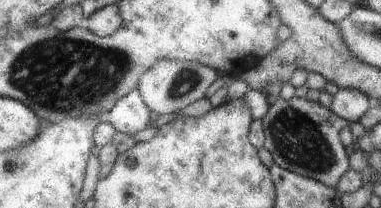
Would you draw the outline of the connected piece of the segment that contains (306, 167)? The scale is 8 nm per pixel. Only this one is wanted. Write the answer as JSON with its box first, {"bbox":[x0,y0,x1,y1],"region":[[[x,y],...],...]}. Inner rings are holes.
{"bbox":[261,96,349,190],"region":[[[292,96],[288,100],[278,99],[268,106],[266,113],[261,117],[261,125],[265,136],[263,147],[272,156],[274,164],[279,165],[282,169],[312,178],[334,190],[338,179],[349,168],[348,151],[338,139],[340,129],[348,126],[349,123],[334,115],[328,108],[322,107],[317,101],[313,102],[306,97],[298,98],[296,96]]]}

